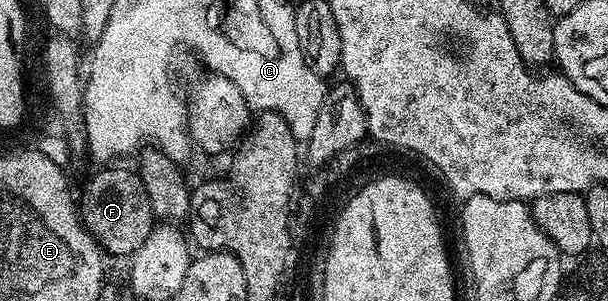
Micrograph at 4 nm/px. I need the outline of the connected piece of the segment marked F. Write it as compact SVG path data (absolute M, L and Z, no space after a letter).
M116 167L97 168L100 170L85 183L84 190L78 193L78 212L81 223L105 254L128 259L146 243L154 218L139 172L112 168Z

